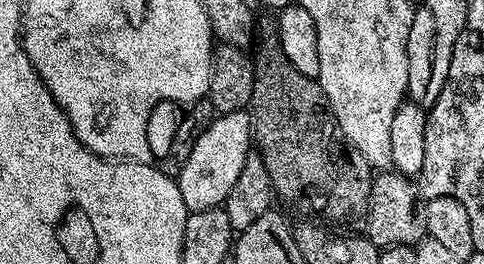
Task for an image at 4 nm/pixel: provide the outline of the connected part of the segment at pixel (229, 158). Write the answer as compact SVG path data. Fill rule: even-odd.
M234 110L216 116L209 128L197 136L197 144L193 144L193 152L189 152L189 160L185 160L177 176L181 200L185 200L188 211L223 206L233 184L237 184L237 176L241 176L241 168L245 168L245 160L252 150L253 119L250 113Z

